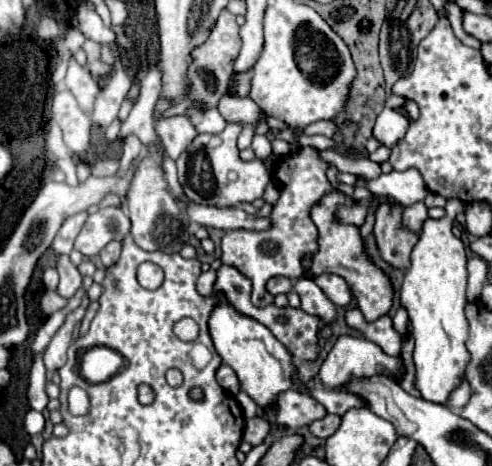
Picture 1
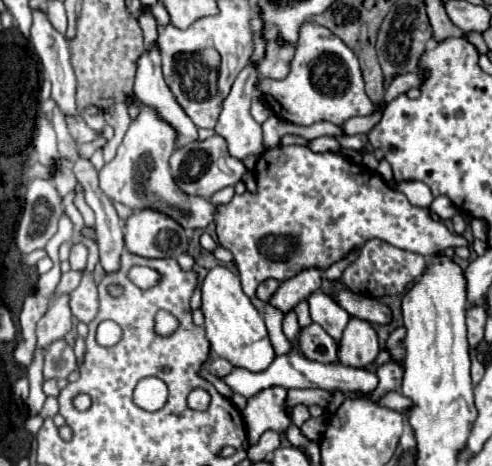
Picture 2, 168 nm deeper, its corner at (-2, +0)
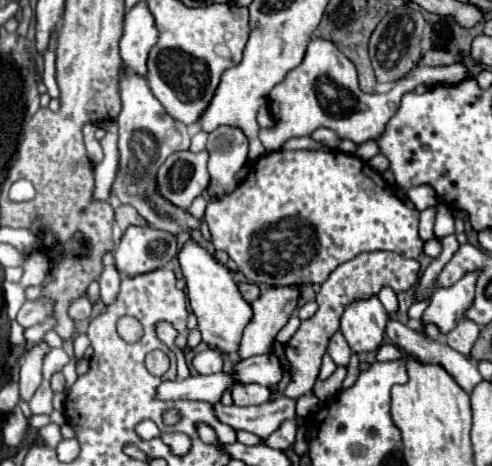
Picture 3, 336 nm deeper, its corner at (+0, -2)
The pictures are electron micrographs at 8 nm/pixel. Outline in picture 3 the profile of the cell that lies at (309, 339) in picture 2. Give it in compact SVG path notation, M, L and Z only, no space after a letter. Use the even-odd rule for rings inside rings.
M379 250L373 254L359 254L353 260L335 268L329 274L329 278L321 284L321 290L317 292L315 300L319 304L319 310L315 312L315 316L301 322L295 336L285 346L287 360L293 366L293 380L283 394L287 398L299 398L313 390L313 382L319 376L319 368L321 368L321 356L327 350L327 342L339 330L341 310L349 302L353 302L353 298L369 298L369 294L379 294L383 286L391 286L395 292L405 292L413 284L417 284L417 280L419 280L419 262L409 260L397 252Z

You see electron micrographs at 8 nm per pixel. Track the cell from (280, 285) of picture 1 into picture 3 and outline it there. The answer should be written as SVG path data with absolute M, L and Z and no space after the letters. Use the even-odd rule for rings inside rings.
M237 282L237 288L241 292L241 296L247 300L247 302L253 302L257 296L259 296L259 288L255 284L247 284L247 282Z

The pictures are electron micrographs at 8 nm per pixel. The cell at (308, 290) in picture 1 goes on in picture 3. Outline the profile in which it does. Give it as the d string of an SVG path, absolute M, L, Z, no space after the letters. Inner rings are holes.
M337 332L337 334L333 334L333 338L329 340L329 354L331 354L331 358L333 358L333 362L337 364L337 366L347 366L349 364L349 356L351 356L351 348L349 348L349 344L347 344L347 340L343 338L343 334L341 332Z

